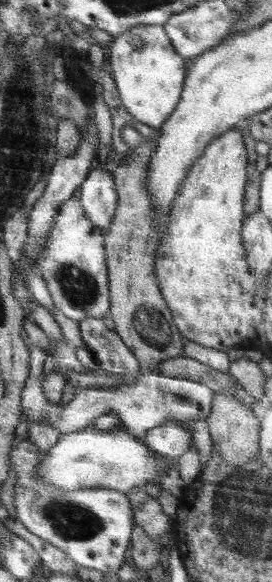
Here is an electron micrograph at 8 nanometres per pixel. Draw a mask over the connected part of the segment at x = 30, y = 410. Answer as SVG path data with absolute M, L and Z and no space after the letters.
M32 347L31 376L28 377L22 393L25 416L23 419L31 427L37 425L41 420L47 420L51 427L61 434L93 427L95 419L101 417L100 415L117 413L127 431L139 438L144 438L149 430L161 427L173 420L182 423L191 419L206 419L216 393L215 390L193 380L151 372L137 376L133 385L85 388L78 390L74 395L75 398L66 404L50 403L46 400L40 383L42 373L44 373L43 363L47 355L48 353L42 349Z

